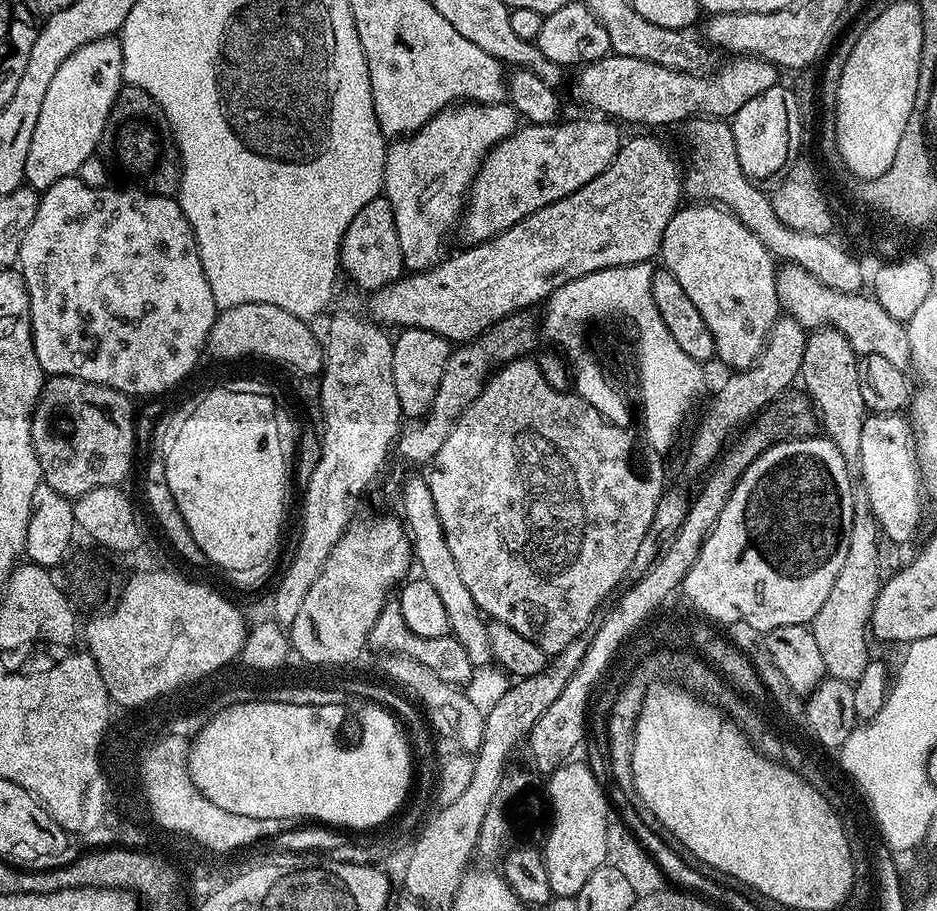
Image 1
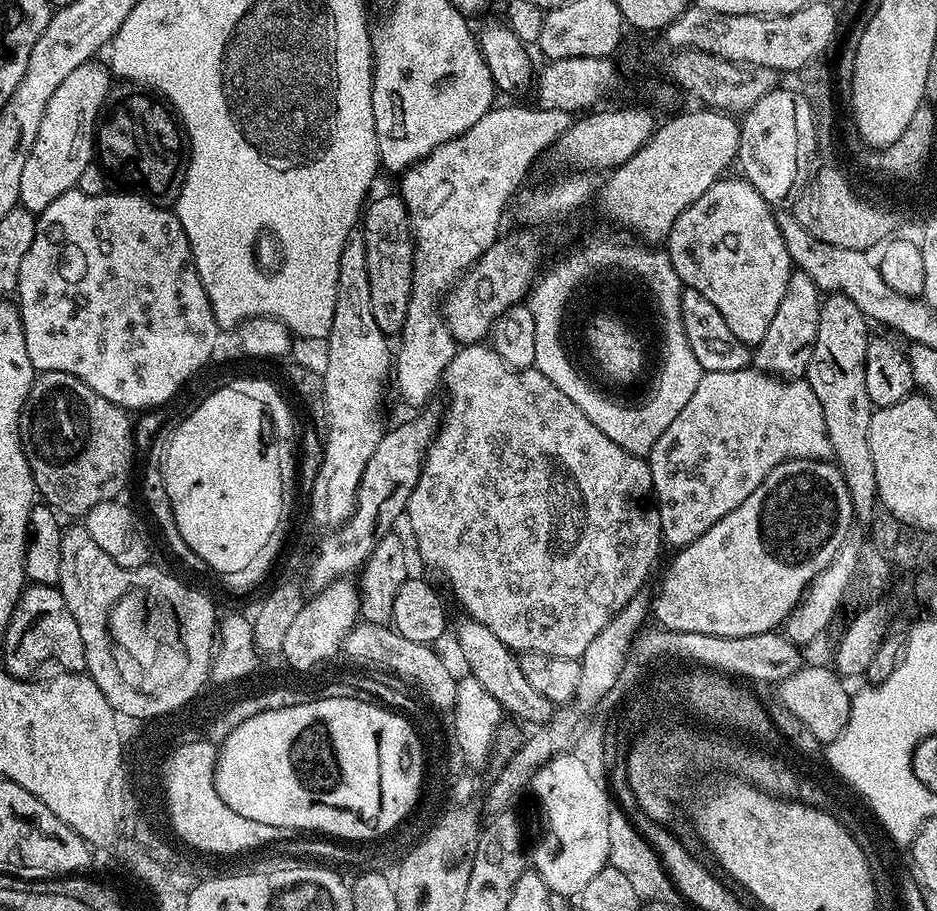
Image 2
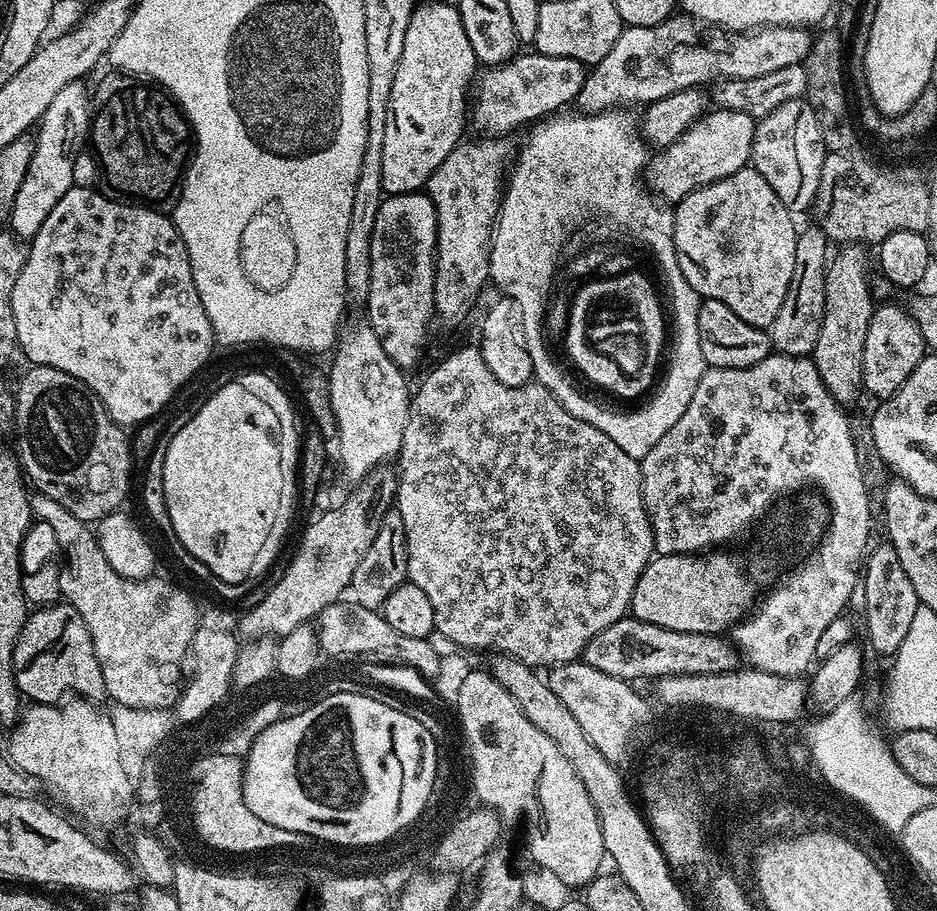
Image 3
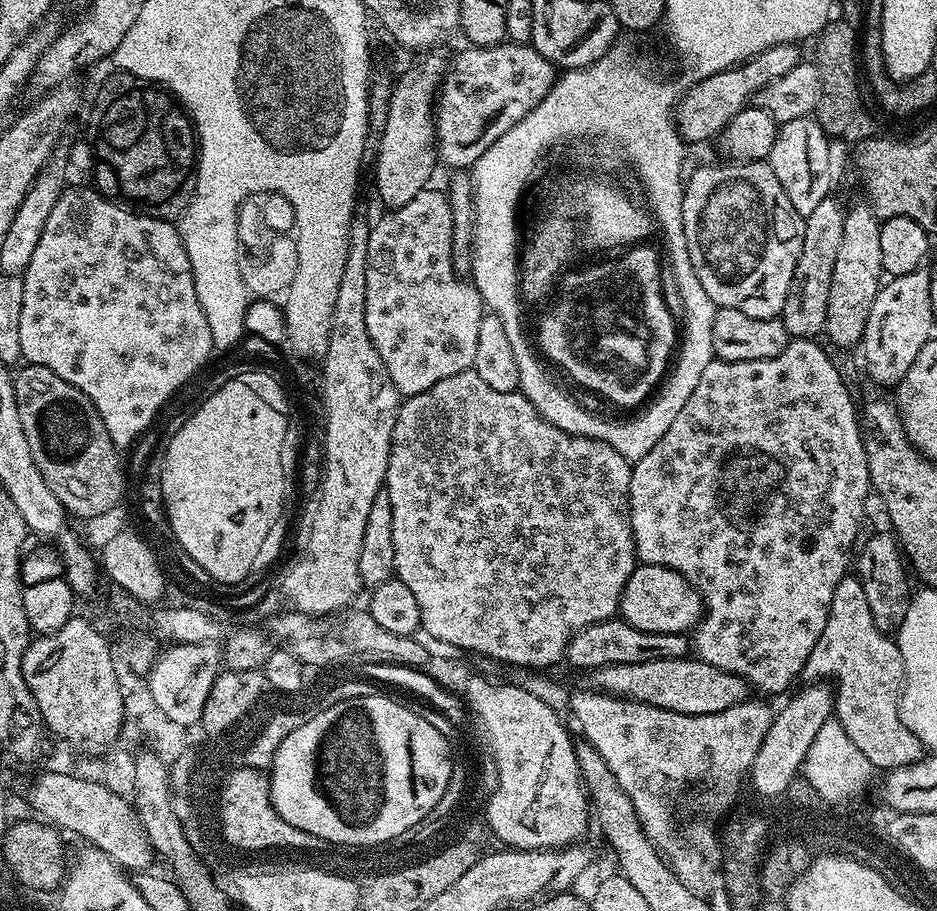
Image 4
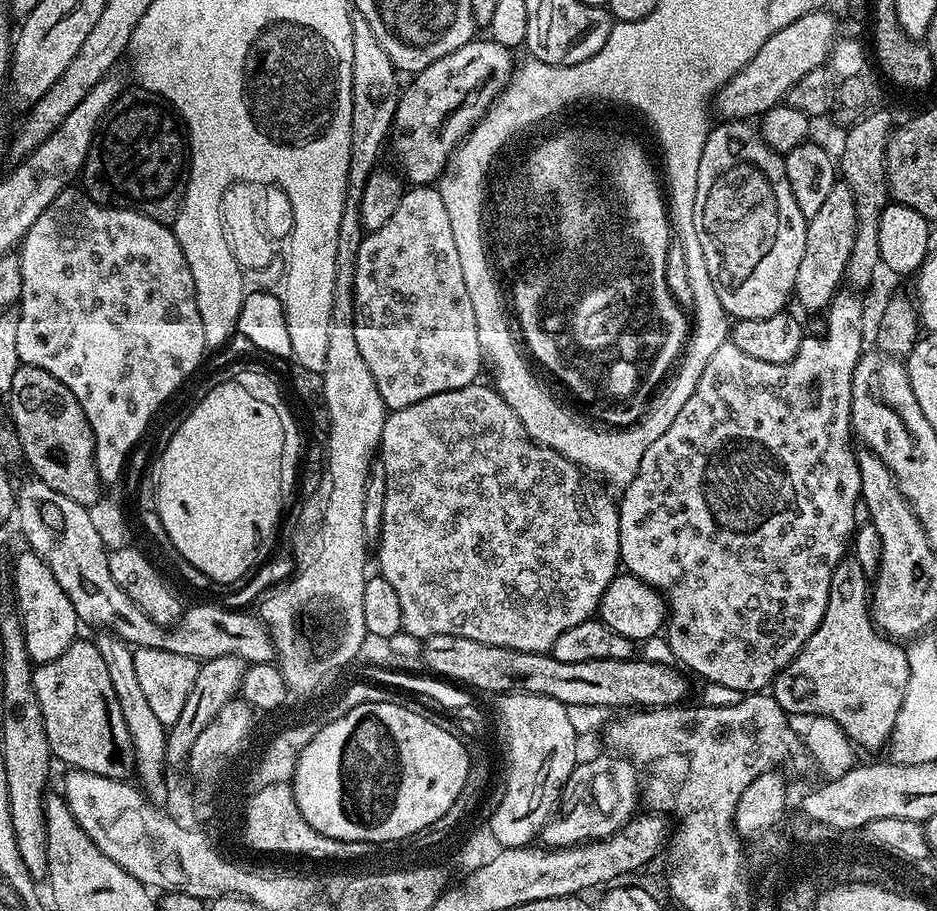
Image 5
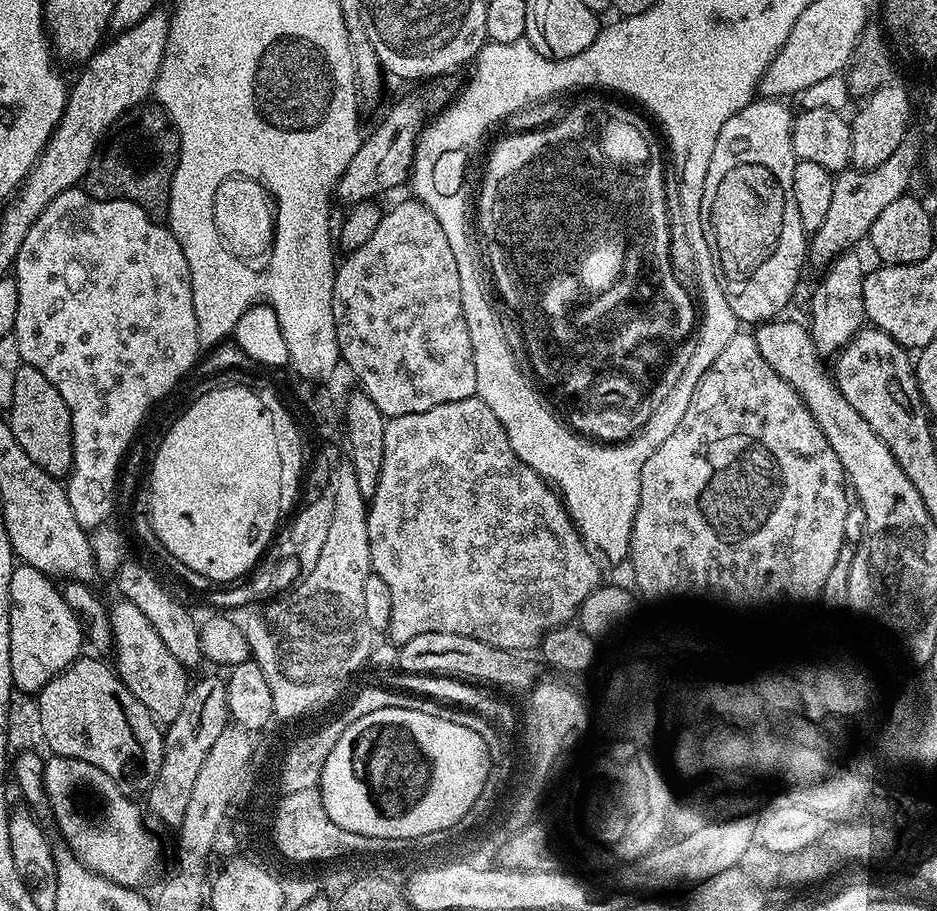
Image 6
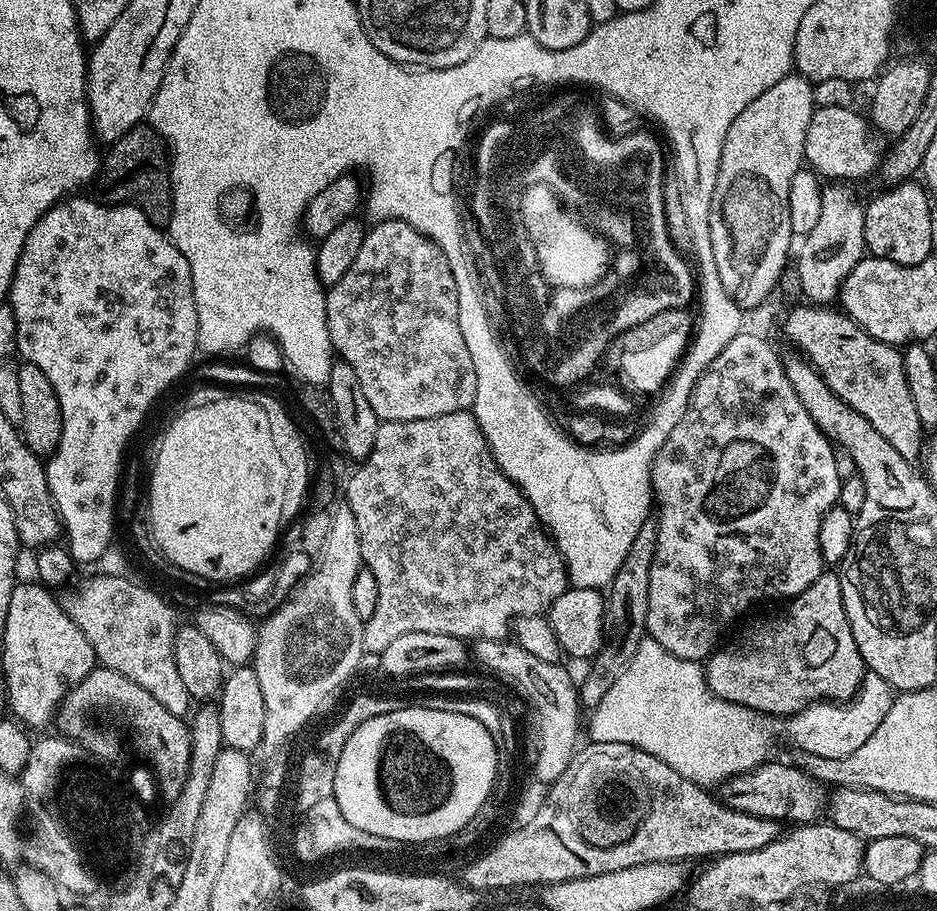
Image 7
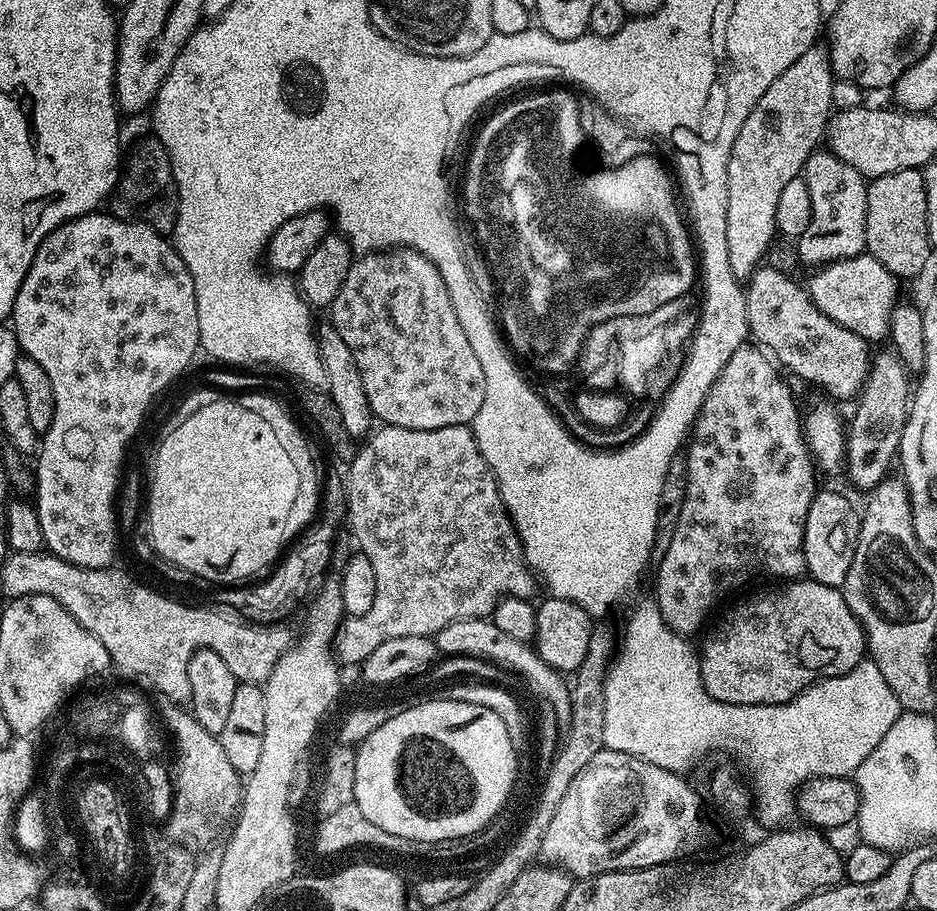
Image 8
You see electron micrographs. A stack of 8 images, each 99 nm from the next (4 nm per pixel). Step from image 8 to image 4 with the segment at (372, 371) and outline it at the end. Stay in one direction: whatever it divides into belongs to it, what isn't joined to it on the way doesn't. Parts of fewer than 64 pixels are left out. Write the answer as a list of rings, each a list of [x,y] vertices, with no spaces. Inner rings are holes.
[[[429,186],[423,192],[414,194],[414,198],[406,202],[406,206],[385,211],[383,213],[385,216],[370,227],[370,246],[366,254],[366,330],[370,334],[370,342],[374,342],[374,350],[378,350],[390,374],[390,382],[394,382],[394,386],[404,398],[422,394],[430,390],[434,382],[442,382],[442,378],[450,378],[452,374],[467,372],[473,367],[474,354],[478,345],[479,323],[486,315],[484,300],[480,297],[475,284],[461,278],[456,271],[456,261],[452,258],[452,207],[448,204],[447,195],[443,191],[435,192],[434,188]]]

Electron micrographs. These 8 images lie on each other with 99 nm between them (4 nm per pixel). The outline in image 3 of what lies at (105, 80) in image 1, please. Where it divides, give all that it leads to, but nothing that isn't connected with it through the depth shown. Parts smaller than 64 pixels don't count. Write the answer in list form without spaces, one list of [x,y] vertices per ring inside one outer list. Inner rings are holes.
[[[80,82],[62,86],[62,90],[58,90],[58,95],[54,97],[54,102],[46,106],[46,114],[38,125],[40,134],[37,133],[35,137],[34,158],[7,219],[12,235],[19,236],[25,242],[31,241],[38,230],[42,230],[42,222],[46,222],[50,210],[54,210],[54,206],[62,202],[62,194],[66,194],[74,186],[75,180],[72,179],[76,176],[76,159],[89,143],[94,115],[94,103],[92,104],[84,86]]]

